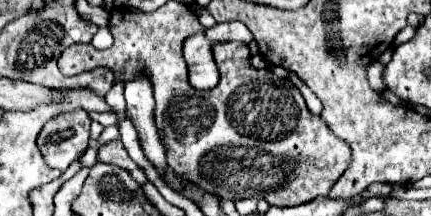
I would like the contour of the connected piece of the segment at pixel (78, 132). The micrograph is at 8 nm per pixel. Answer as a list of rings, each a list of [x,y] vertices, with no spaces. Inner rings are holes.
[[[73,110],[51,118],[37,136],[37,146],[51,168],[65,172],[71,162],[87,150],[89,116],[85,110]]]

